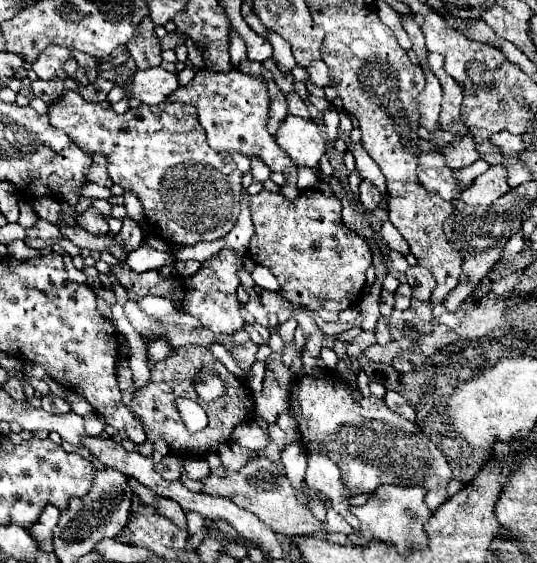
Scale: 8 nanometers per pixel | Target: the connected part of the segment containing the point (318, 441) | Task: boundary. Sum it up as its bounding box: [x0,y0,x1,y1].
[291,373,453,511]

